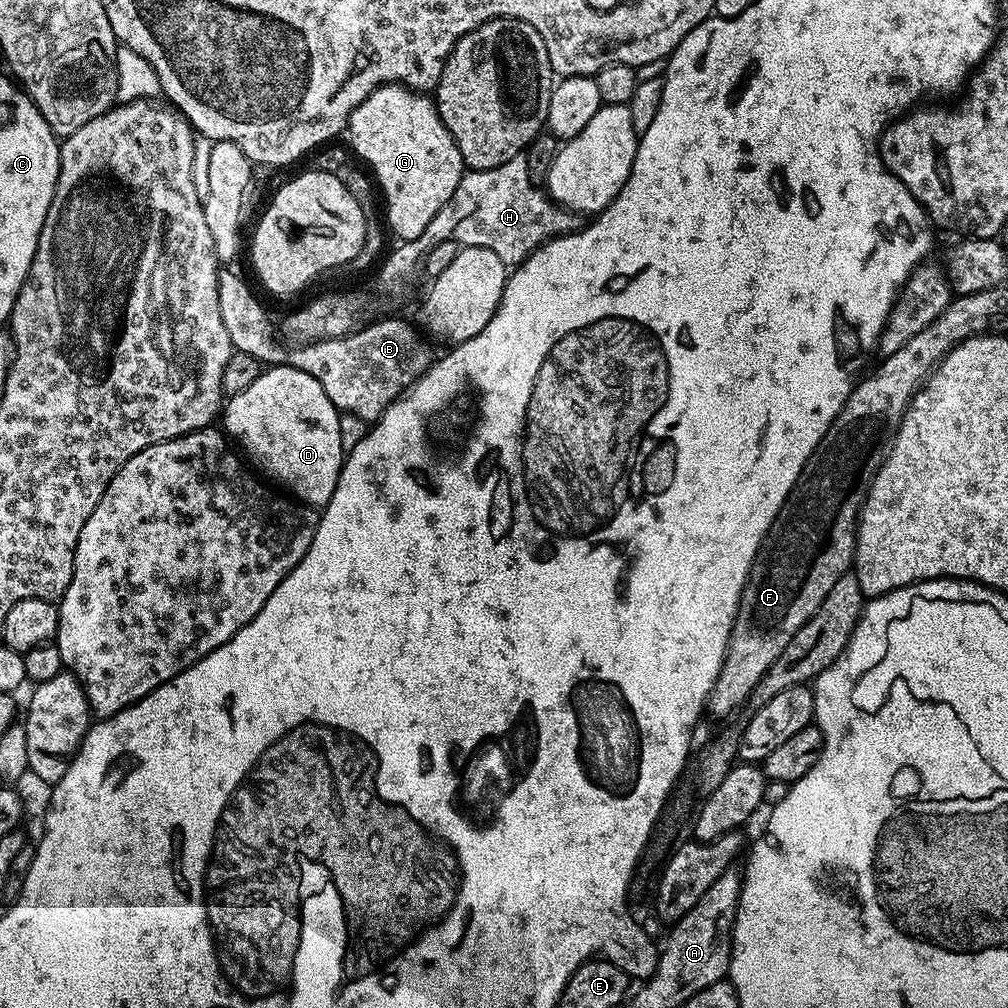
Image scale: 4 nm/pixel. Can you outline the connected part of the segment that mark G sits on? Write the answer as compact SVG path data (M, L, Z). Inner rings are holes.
M384 84L382 87L376 88L375 91L371 92L370 95L348 115L346 136L352 139L353 150L365 160L363 163L374 173L374 180L378 185L379 191L382 193L383 203L384 200L388 203L388 212L386 208L386 224L388 220L389 225L387 224L387 227L389 229L392 227L393 230L400 235L399 239L401 241L418 238L418 234L422 234L422 230L426 230L426 226L430 226L430 218L434 218L434 214L438 214L438 210L442 210L442 206L446 206L446 202L454 194L454 190L458 190L458 182L464 177L466 171L462 154L458 150L458 146L454 142L450 130L446 130L446 126L442 122L440 112L436 108L435 99L433 99L431 95L423 92L413 92L412 89L406 88L402 84Z

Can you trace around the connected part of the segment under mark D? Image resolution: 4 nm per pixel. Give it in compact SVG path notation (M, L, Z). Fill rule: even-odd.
M277 364L265 367L246 390L227 397L222 408L222 428L237 445L240 443L244 447L243 455L249 461L252 459L265 472L265 477L273 476L278 483L289 488L287 491L299 503L320 510L330 502L346 459L340 417L341 413L337 412L330 398L326 398L326 390L322 390L318 378L310 378L310 374L291 368L289 364Z

